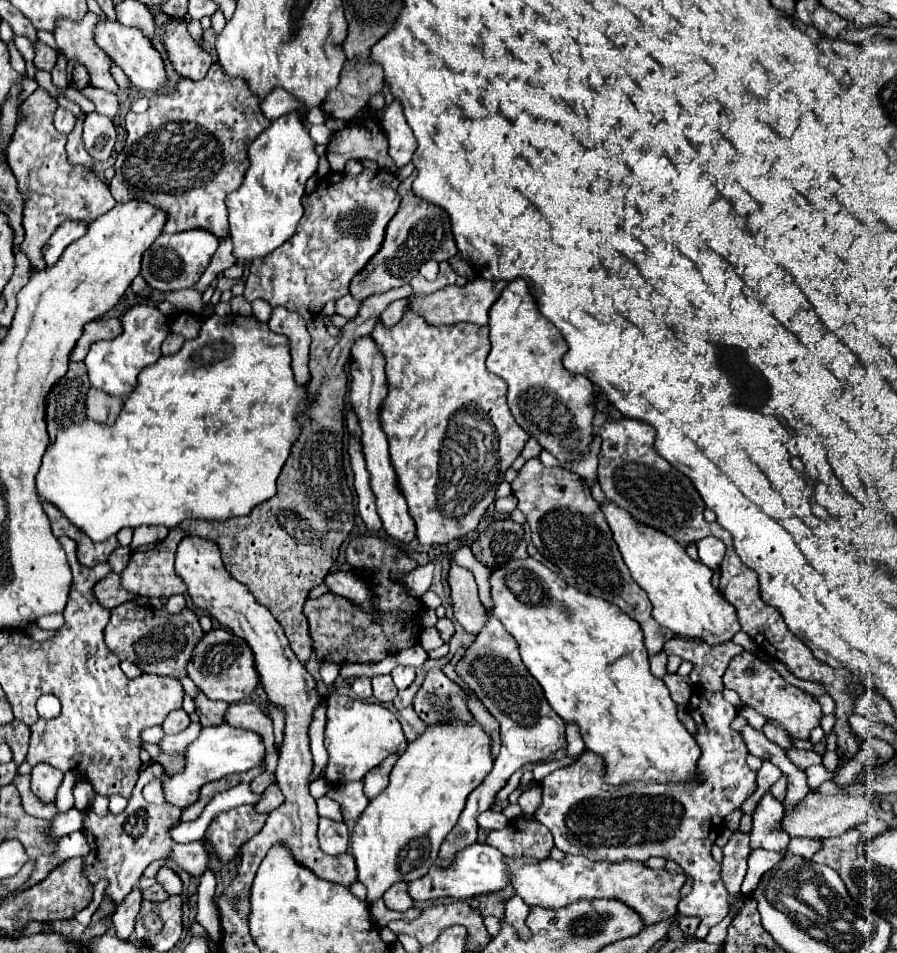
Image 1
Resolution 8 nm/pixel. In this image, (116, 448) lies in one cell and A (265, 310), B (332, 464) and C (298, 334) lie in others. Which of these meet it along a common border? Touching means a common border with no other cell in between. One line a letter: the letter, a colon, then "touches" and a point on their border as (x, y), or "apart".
A: touches (258, 320)
B: touches (277, 477)
C: touches (289, 353)

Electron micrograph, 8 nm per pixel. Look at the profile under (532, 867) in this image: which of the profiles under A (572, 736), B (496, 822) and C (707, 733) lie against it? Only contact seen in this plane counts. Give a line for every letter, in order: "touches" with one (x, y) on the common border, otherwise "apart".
A: apart
B: apart
C: touches (605, 860)

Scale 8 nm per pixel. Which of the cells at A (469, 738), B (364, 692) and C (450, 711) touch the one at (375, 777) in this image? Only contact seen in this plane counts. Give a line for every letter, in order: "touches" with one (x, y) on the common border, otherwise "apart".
A: touches (388, 779)
B: apart
C: apart

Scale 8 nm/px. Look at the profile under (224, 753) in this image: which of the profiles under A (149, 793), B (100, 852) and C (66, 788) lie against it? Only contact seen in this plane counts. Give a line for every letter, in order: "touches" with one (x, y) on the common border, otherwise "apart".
A: touches (163, 792)
B: touches (174, 805)
C: apart

